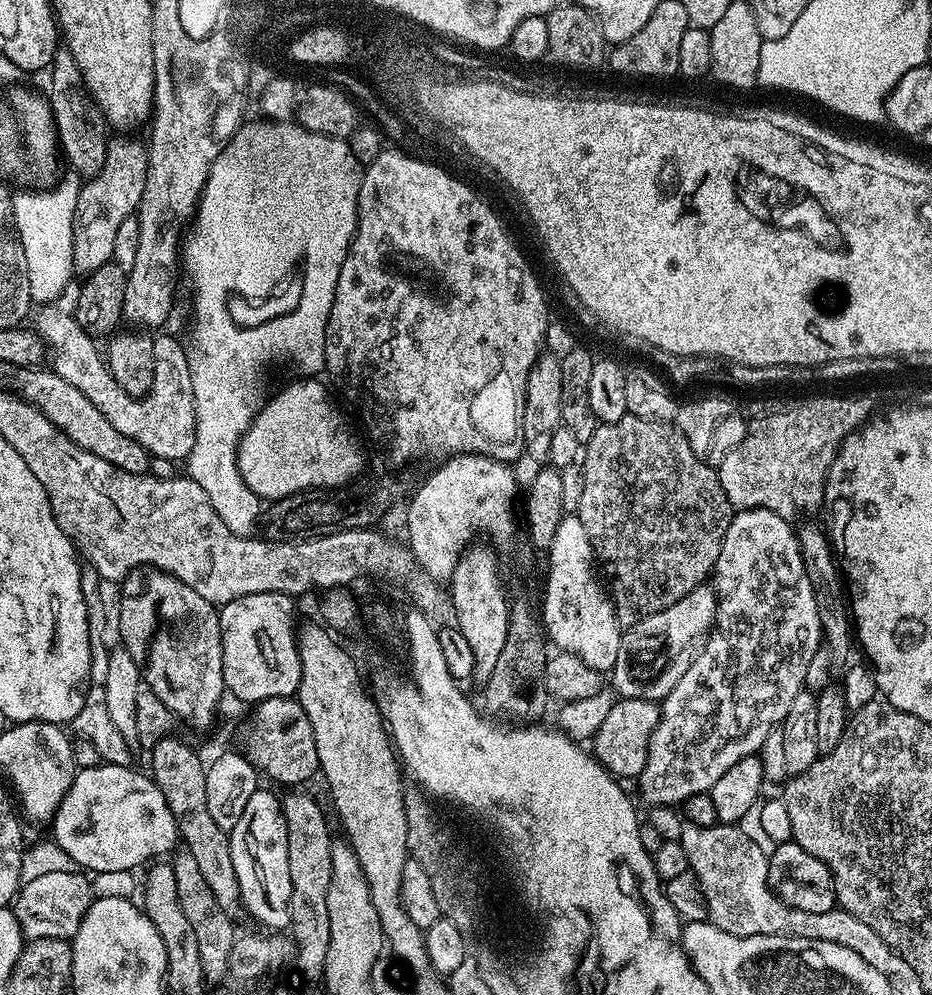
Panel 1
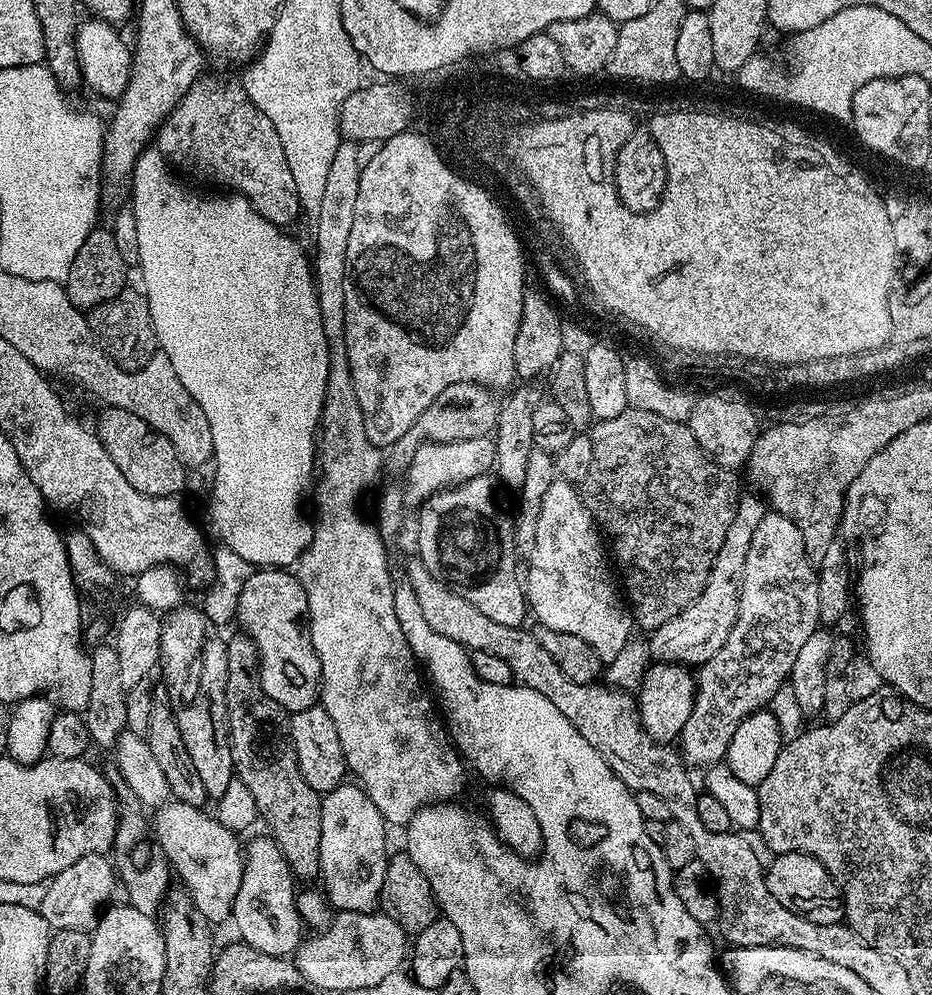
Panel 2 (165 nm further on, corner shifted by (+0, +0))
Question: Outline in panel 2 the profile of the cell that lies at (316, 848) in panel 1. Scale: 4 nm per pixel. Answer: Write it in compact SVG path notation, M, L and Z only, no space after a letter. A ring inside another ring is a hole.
M243 634L228 636L226 643L226 706L228 707L228 733L232 743L232 767L235 779L241 780L250 790L260 811L259 819L268 823L270 833L280 852L286 858L297 881L317 879L320 876L320 847L322 846L321 793L315 792L306 782L298 766L292 735L288 733L289 713L284 711L266 690L262 690L260 655L252 639Z

